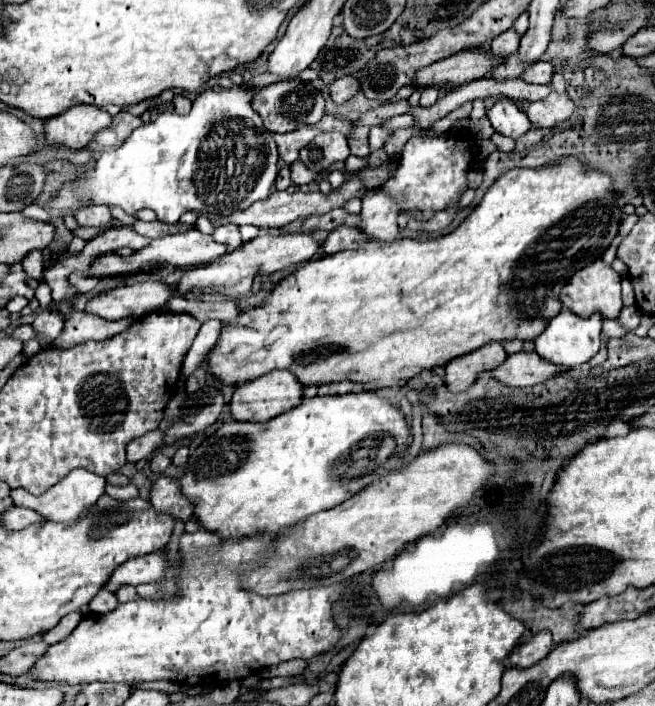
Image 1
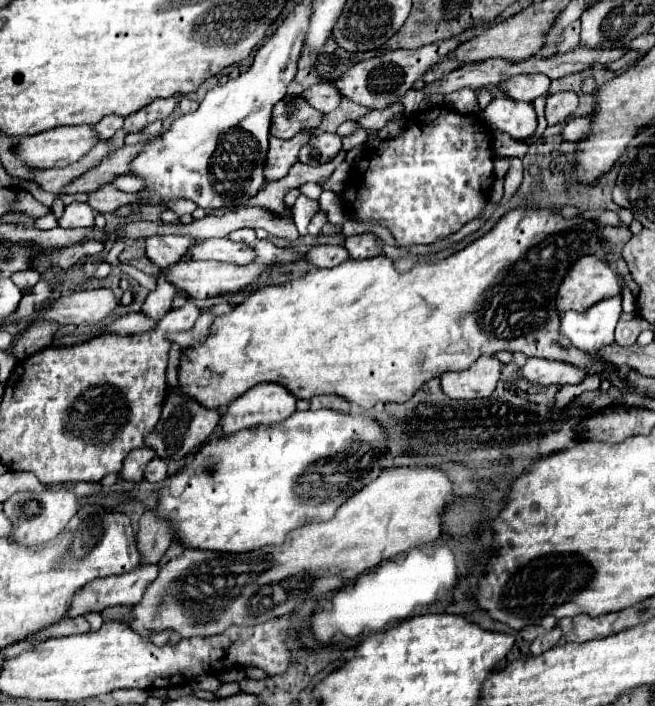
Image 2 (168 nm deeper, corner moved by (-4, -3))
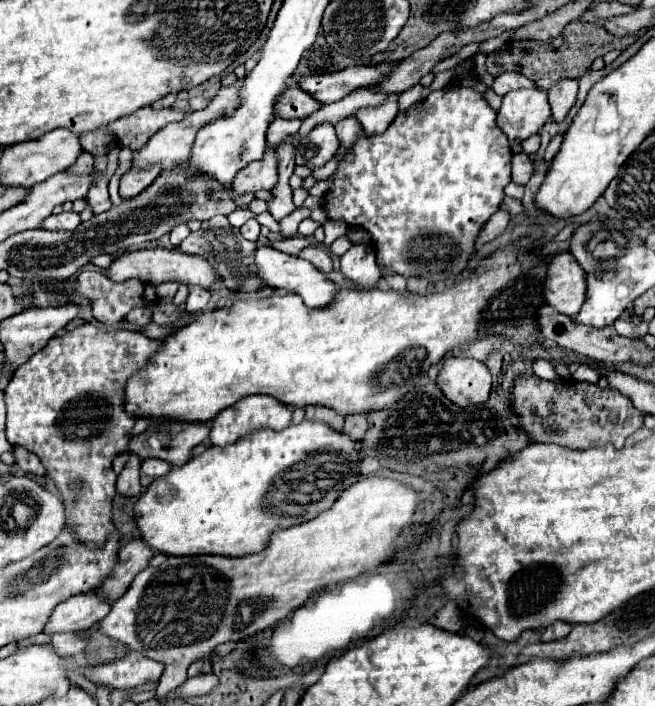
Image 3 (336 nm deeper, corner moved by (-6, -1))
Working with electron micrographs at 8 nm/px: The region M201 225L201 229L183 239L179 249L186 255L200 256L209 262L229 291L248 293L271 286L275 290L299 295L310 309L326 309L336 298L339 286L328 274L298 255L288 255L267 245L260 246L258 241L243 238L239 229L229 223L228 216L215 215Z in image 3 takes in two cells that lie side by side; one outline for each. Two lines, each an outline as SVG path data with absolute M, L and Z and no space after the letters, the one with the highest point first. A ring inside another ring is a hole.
M215 215L201 223L203 226L195 233L189 233L180 244L180 250L186 255L204 258L218 271L220 281L229 289L237 292L253 292L269 287L263 278L257 276L255 252L260 247L258 241L250 241L242 237L239 229L235 229L228 221L228 216Z
M267 245L260 246L254 255L257 276L263 278L275 290L283 290L286 293L299 295L306 307L310 307L310 309L326 309L331 306L336 298L339 286L332 278L328 274L319 271L308 261L300 259L298 255L288 255Z

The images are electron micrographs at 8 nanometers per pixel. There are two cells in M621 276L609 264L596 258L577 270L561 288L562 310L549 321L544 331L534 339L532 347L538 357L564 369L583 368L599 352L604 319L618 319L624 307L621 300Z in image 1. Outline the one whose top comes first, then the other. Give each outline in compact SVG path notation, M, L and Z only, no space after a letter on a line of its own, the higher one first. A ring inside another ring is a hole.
M599 257L573 274L569 282L566 282L565 286L561 288L560 300L562 307L566 307L566 309L583 318L594 313L600 313L604 319L618 319L624 307L621 300L621 288L619 273L612 266L606 264L602 257Z
M562 307L561 312L552 318L541 335L534 339L532 347L537 352L538 357L545 358L546 361L564 369L583 368L587 366L591 358L599 352L602 340L604 317L600 313L591 314L583 318Z

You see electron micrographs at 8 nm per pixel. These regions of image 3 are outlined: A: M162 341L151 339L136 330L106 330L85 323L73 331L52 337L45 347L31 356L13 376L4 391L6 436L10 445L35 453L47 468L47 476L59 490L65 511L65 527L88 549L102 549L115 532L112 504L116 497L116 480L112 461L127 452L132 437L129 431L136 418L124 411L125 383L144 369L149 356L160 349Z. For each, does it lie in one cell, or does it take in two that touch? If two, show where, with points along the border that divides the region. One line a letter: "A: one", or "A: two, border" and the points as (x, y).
A: one

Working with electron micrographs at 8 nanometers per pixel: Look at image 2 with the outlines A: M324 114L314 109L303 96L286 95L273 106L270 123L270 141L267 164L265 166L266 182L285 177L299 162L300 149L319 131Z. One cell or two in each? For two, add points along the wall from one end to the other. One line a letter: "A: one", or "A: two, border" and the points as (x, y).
A: two, border (316, 131), (304, 129), (294, 136), (285, 139), (274, 135), (270, 136)

